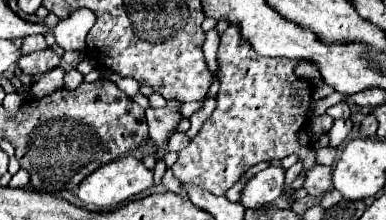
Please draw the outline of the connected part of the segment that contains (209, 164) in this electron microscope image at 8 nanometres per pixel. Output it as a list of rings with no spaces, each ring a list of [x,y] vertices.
[[[234,24],[220,36],[218,46],[218,80],[220,92],[216,96],[216,108],[204,122],[202,130],[192,142],[178,154],[172,166],[174,176],[188,186],[202,186],[204,190],[224,196],[230,186],[254,164],[268,162],[272,158],[282,160],[286,154],[298,154],[304,166],[304,190],[310,196],[320,196],[332,190],[330,166],[316,162],[316,148],[312,142],[302,144],[300,132],[308,124],[308,112],[312,104],[310,82],[296,76],[296,66],[306,60],[266,58],[242,42],[242,34]]]

